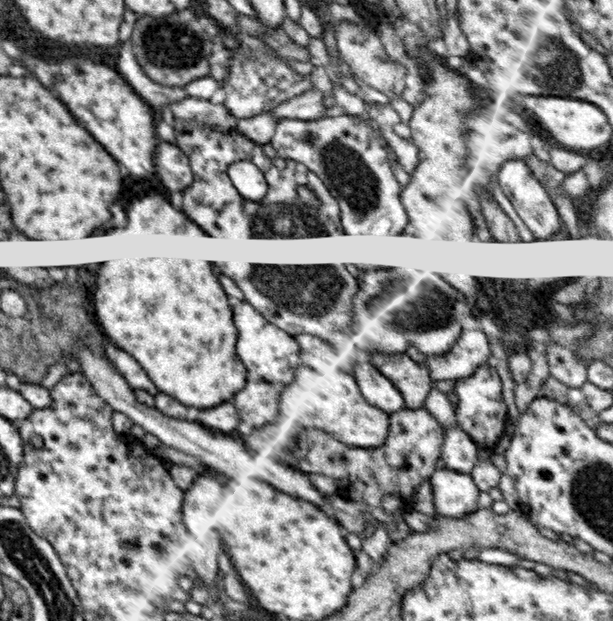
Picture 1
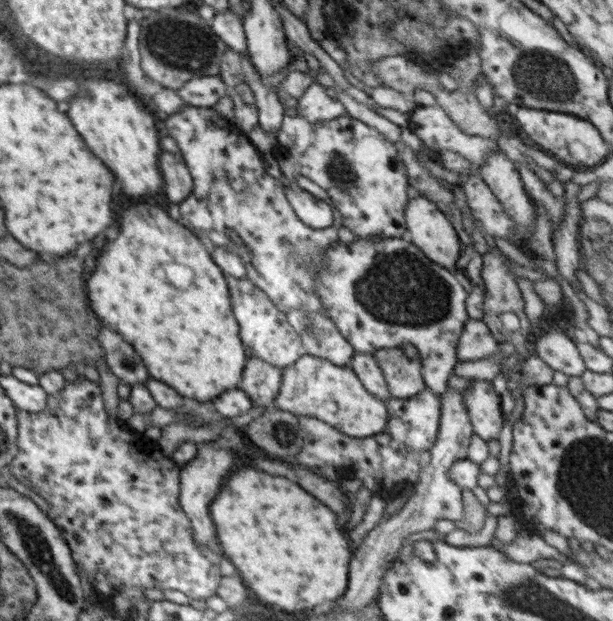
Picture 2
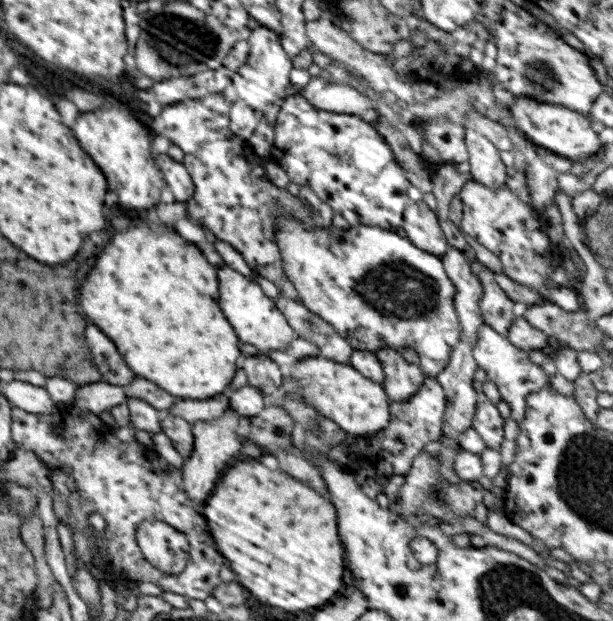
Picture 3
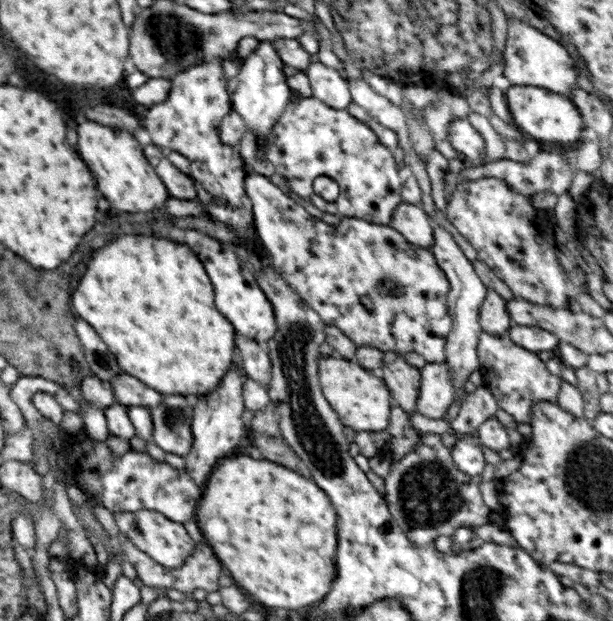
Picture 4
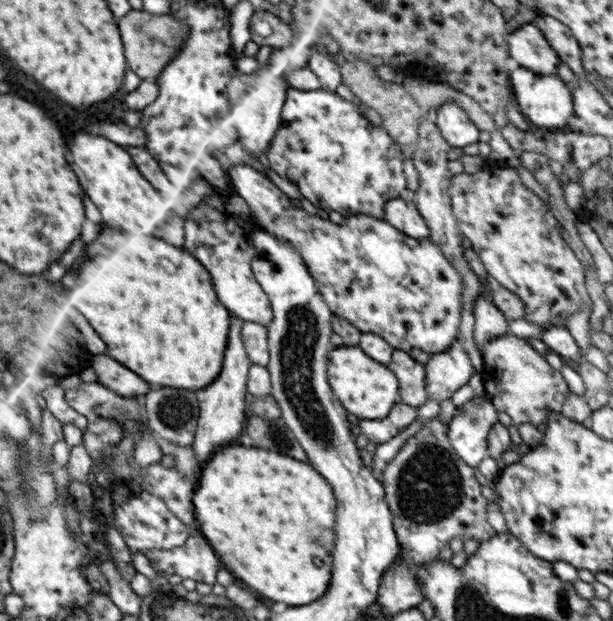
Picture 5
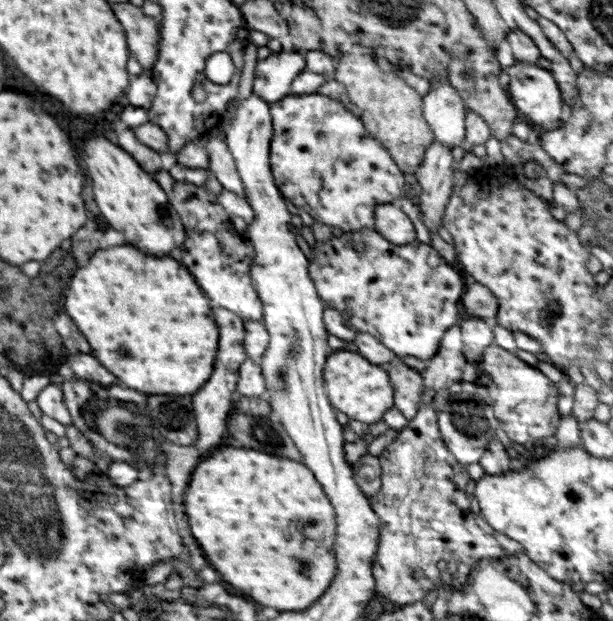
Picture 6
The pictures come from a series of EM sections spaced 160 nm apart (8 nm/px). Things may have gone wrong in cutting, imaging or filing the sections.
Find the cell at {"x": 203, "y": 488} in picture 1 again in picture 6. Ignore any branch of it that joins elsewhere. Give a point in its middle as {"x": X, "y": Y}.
{"x": 213, "y": 404}

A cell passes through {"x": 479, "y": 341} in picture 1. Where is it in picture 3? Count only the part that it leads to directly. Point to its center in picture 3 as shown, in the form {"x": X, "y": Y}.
{"x": 511, "y": 369}

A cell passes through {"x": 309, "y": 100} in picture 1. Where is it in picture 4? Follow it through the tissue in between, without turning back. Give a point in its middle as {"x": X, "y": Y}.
{"x": 327, "y": 85}

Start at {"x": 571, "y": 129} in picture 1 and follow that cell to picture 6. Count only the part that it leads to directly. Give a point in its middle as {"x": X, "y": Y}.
{"x": 536, "y": 93}

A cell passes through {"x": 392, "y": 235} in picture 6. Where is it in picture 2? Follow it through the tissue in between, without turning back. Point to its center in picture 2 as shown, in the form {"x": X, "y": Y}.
{"x": 427, "y": 227}

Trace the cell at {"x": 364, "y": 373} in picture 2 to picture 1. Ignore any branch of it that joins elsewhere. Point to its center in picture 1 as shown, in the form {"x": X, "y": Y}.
{"x": 377, "y": 389}

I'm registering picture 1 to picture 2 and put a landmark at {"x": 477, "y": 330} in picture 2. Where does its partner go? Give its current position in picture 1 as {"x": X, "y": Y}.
{"x": 480, "y": 340}

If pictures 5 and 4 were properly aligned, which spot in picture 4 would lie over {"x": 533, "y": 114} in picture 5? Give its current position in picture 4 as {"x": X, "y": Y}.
{"x": 529, "y": 120}

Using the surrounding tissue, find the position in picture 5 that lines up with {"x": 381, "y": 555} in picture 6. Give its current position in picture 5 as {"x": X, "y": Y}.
{"x": 385, "y": 549}

